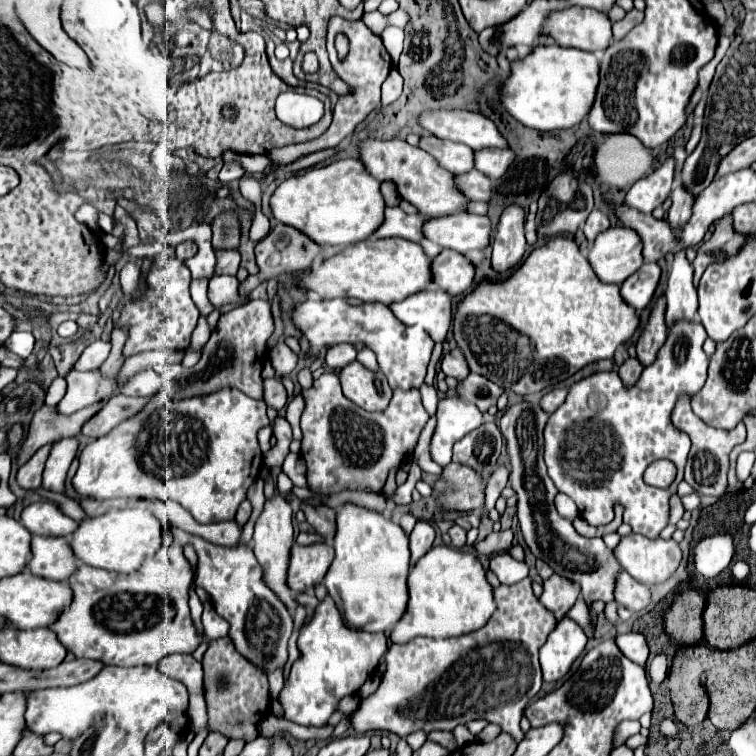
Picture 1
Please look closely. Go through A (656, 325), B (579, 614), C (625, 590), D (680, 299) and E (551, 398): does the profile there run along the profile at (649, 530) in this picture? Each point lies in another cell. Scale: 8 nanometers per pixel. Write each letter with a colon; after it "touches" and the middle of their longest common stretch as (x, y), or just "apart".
A: touches (659, 348)
B: apart
C: apart
D: touches (683, 320)
E: touches (561, 403)

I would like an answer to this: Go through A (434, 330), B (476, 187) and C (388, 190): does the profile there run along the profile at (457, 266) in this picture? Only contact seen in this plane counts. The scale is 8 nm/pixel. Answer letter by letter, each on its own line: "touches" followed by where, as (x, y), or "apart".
A: touches (442, 290)
B: apart
C: apart

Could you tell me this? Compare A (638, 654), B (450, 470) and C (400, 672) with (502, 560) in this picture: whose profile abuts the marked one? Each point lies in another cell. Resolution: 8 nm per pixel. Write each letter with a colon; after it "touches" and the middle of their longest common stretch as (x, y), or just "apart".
A: apart
B: apart
C: touches (515, 583)

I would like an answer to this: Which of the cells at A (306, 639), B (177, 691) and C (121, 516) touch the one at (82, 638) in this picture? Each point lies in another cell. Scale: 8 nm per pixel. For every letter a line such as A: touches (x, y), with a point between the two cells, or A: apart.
A: apart
B: touches (130, 666)
C: touches (115, 571)

